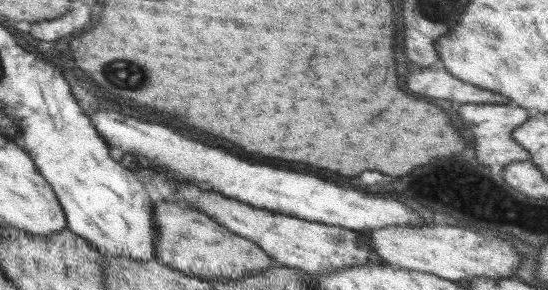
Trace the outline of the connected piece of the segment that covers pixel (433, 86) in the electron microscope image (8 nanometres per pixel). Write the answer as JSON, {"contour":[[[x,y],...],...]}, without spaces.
{"contour":[[[445,68],[439,70],[421,70],[413,76],[407,78],[407,90],[415,92],[415,94],[425,94],[425,96],[433,96],[433,98],[445,98],[445,100],[455,100],[461,104],[469,104],[469,102],[491,102],[491,98],[495,101],[509,103],[509,97],[473,86],[469,82],[463,82],[455,76],[451,76]]]}

